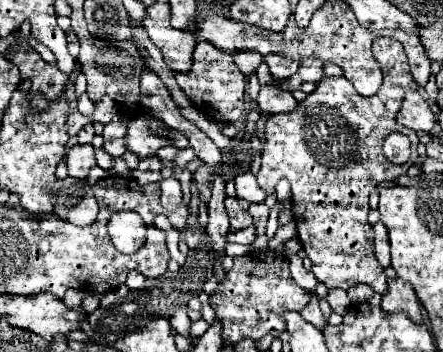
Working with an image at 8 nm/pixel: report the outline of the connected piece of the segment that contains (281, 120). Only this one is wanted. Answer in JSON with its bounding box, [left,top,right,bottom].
[257,37,419,295]

